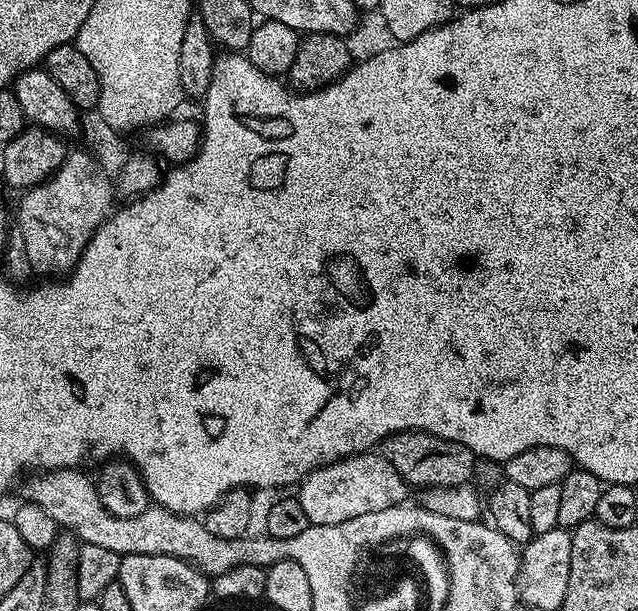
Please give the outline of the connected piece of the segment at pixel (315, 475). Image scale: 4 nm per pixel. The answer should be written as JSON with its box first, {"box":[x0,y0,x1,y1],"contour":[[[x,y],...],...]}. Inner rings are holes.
{"box":[295,450,411,526],"contour":[[[373,450],[360,452],[357,456],[348,456],[337,460],[334,464],[315,469],[314,472],[305,476],[295,492],[295,498],[299,506],[303,506],[303,514],[307,514],[309,523],[319,526],[335,526],[335,522],[347,522],[347,518],[359,518],[363,514],[375,514],[375,510],[387,510],[396,504],[406,503],[410,499],[409,495],[411,495],[411,489],[405,479]]]}

